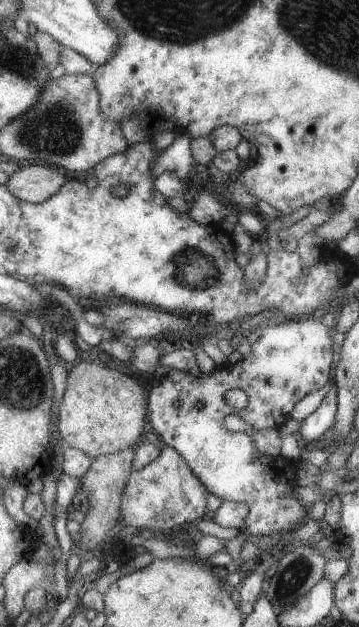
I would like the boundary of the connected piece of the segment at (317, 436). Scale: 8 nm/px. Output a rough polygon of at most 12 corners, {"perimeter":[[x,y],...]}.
{"perimeter":[[331,384],[316,411],[298,431],[307,441],[321,442],[337,413],[337,386]]}

